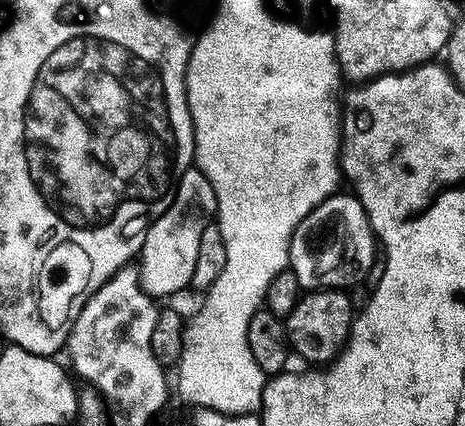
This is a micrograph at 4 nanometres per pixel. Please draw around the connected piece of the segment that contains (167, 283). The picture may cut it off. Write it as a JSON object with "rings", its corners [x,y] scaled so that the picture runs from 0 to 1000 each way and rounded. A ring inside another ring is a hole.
{"rings":[[[404,392],[378,432],[378,453],[366,484],[357,484],[353,500],[310,538],[310,575],[297,594],[297,627],[301,667],[320,695],[370,695],[413,667],[417,615],[426,615],[426,575],[434,568],[434,540],[458,526],[462,512],[465,458],[460,437],[452,437],[452,418],[443,418],[430,394]]]}

